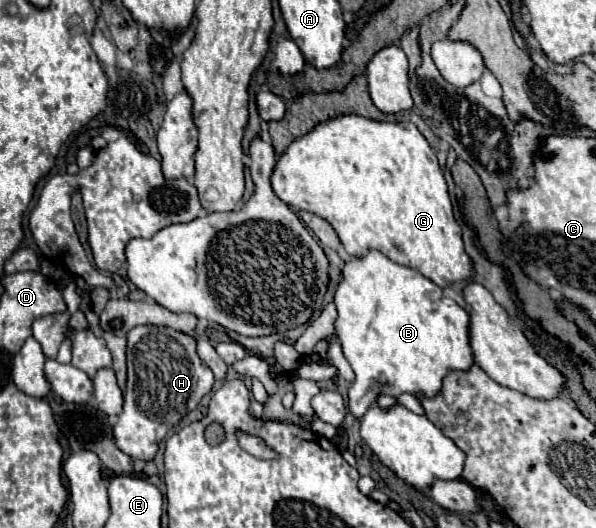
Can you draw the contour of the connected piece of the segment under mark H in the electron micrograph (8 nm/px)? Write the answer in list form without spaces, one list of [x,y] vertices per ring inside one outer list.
[[[140,325],[128,333],[128,385],[124,411],[114,425],[116,445],[128,457],[150,461],[158,451],[158,443],[174,427],[174,421],[192,411],[212,389],[214,373],[196,355],[194,345],[194,337],[170,327]]]

